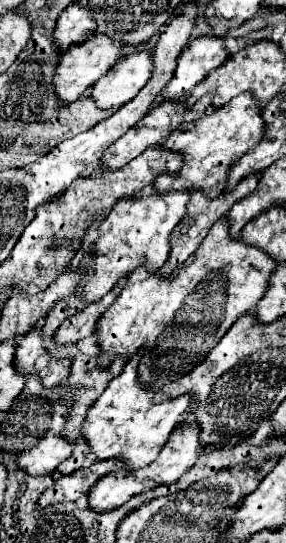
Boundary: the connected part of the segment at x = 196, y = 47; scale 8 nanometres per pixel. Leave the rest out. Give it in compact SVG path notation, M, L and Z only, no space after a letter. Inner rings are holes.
M200 35L192 39L178 57L178 67L172 81L162 91L162 97L158 97L156 101L184 99L186 95L190 95L196 83L200 83L212 69L220 67L226 59L228 51L224 45L224 37Z

